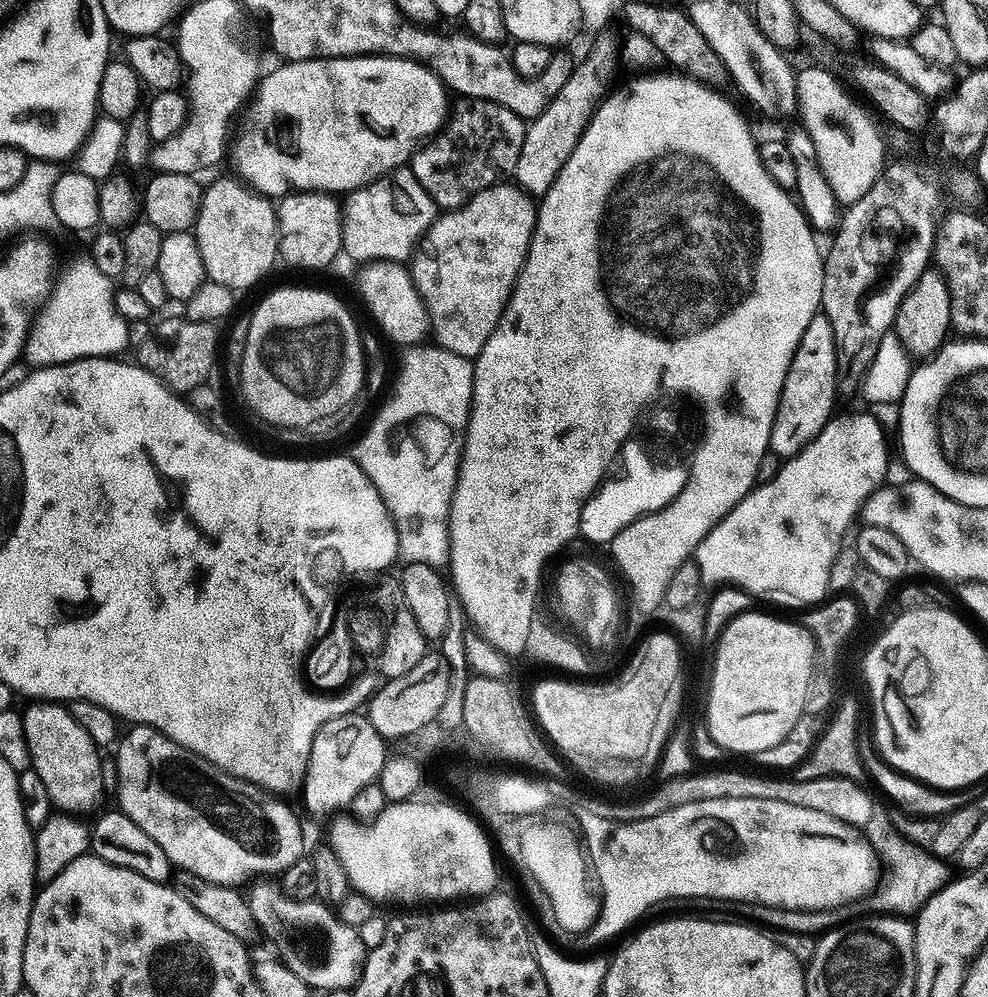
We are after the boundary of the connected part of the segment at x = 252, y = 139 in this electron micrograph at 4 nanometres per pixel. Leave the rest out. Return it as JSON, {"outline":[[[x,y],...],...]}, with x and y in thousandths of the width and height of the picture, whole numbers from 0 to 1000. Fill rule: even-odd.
{"outline":[[[369,54],[298,60],[284,65],[262,81],[257,93],[260,104],[254,105],[255,125],[243,144],[242,176],[272,199],[286,199],[294,191],[355,195],[410,168],[426,145],[450,127],[454,96],[451,85],[436,68],[416,58]]]}

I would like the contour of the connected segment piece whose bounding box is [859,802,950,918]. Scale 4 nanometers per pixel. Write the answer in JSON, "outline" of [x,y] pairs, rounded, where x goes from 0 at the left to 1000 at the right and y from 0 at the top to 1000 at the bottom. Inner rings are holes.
{"outline":[[[885,804],[882,808],[882,817],[879,823],[874,824],[869,834],[878,843],[883,852],[893,878],[889,883],[889,890],[886,892],[887,903],[892,907],[894,914],[899,917],[910,917],[919,921],[931,914],[940,901],[954,891],[951,883],[956,887],[961,886],[961,868],[952,863],[950,859],[943,858],[942,854],[927,855],[930,848],[926,847],[919,851],[922,846],[912,839],[907,831],[904,820],[899,819],[897,811],[891,804]],[[895,879],[895,880],[894,880]],[[891,887],[891,892],[890,891]]]}

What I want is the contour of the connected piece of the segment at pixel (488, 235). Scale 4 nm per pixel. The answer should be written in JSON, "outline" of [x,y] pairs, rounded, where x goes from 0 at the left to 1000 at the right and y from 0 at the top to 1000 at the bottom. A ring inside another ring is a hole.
{"outline":[[[507,183],[496,187],[492,191],[488,191],[484,195],[480,195],[468,208],[450,212],[448,215],[442,216],[441,220],[437,222],[437,226],[434,227],[432,233],[429,235],[429,240],[425,242],[419,256],[416,258],[415,272],[417,274],[417,282],[421,285],[421,290],[425,293],[425,298],[429,301],[429,306],[433,312],[435,331],[439,336],[439,341],[441,337],[440,344],[444,348],[455,351],[465,357],[480,359],[488,351],[488,347],[492,347],[496,335],[501,331],[504,323],[508,319],[510,309],[518,299],[518,291],[522,288],[522,280],[525,279],[530,261],[534,257],[534,248],[538,242],[538,233],[543,230],[544,212],[545,209],[540,204],[539,198],[535,197],[529,189],[518,183]]]}

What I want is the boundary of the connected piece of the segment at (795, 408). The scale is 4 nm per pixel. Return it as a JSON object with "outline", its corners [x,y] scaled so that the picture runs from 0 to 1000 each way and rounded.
{"outline":[[[827,315],[820,319],[820,327],[816,327],[812,343],[808,343],[808,351],[804,351],[804,359],[791,383],[791,395],[777,440],[778,450],[790,459],[809,455],[842,420],[842,408],[846,405],[846,385],[848,386],[848,374],[844,331],[841,330],[838,319]]]}

